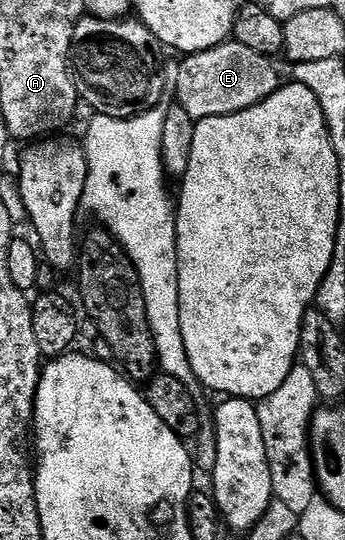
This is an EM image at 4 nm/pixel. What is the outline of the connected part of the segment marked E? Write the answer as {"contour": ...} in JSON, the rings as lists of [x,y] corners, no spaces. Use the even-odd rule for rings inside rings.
{"contour":[[[237,42],[218,44],[203,52],[187,55],[178,68],[177,103],[194,121],[231,116],[264,102],[280,87],[275,61]]]}

